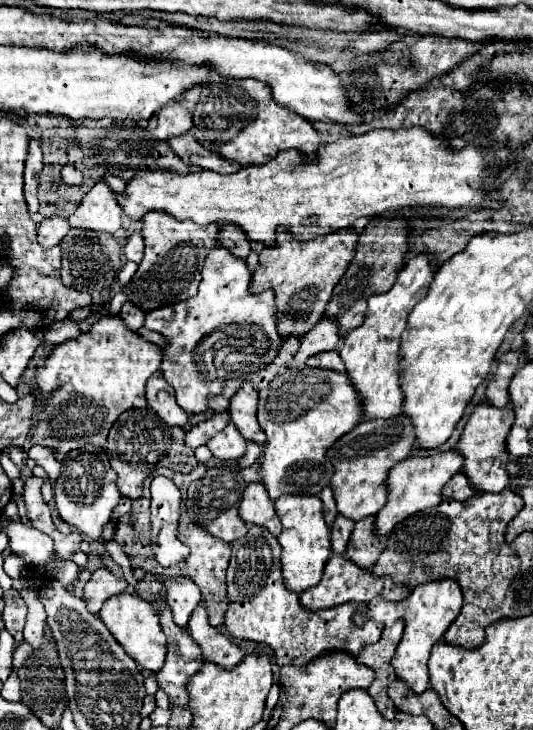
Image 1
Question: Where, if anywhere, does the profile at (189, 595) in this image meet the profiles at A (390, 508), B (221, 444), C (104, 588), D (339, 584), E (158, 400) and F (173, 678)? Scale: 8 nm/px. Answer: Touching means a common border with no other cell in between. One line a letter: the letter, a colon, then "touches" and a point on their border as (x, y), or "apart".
A: apart
B: apart
C: apart
D: apart
E: apart
F: touches (173, 619)

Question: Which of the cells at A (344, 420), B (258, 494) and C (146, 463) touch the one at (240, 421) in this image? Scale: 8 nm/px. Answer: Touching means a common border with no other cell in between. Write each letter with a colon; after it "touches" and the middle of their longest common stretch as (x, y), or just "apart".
A: touches (257, 418)
B: apart
C: apart

